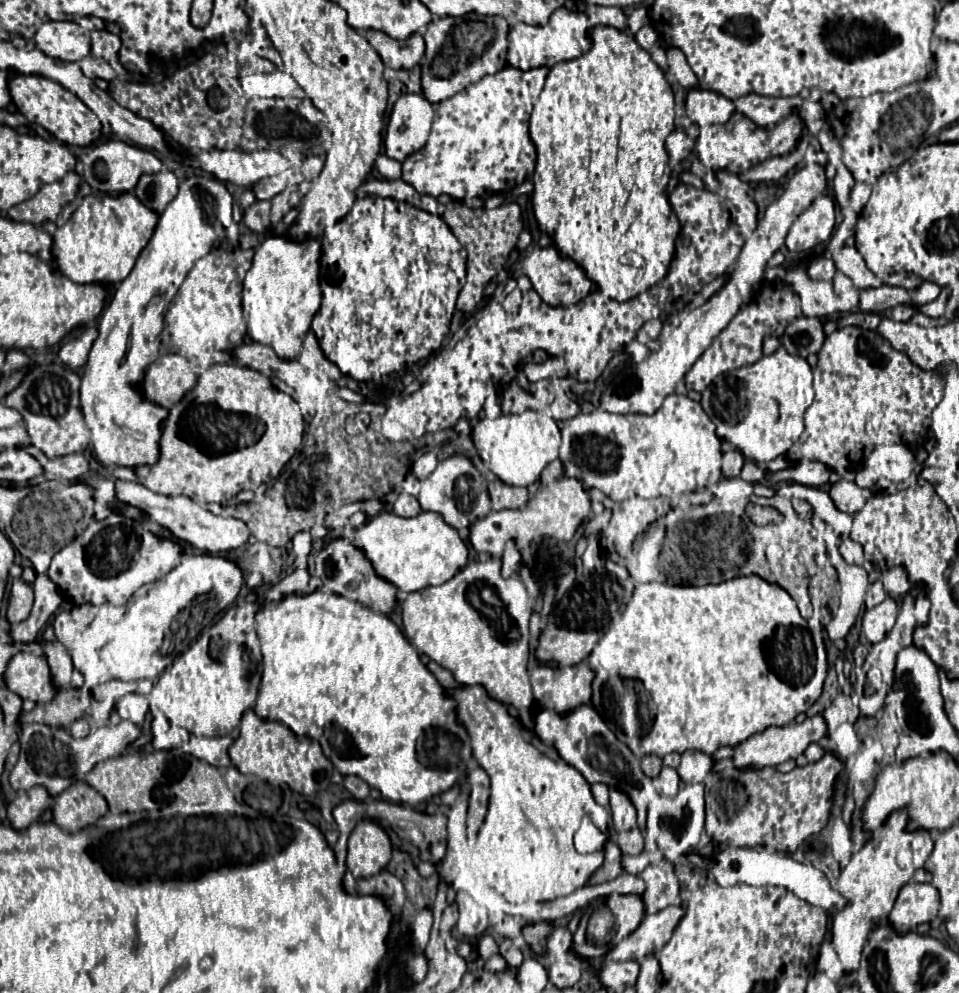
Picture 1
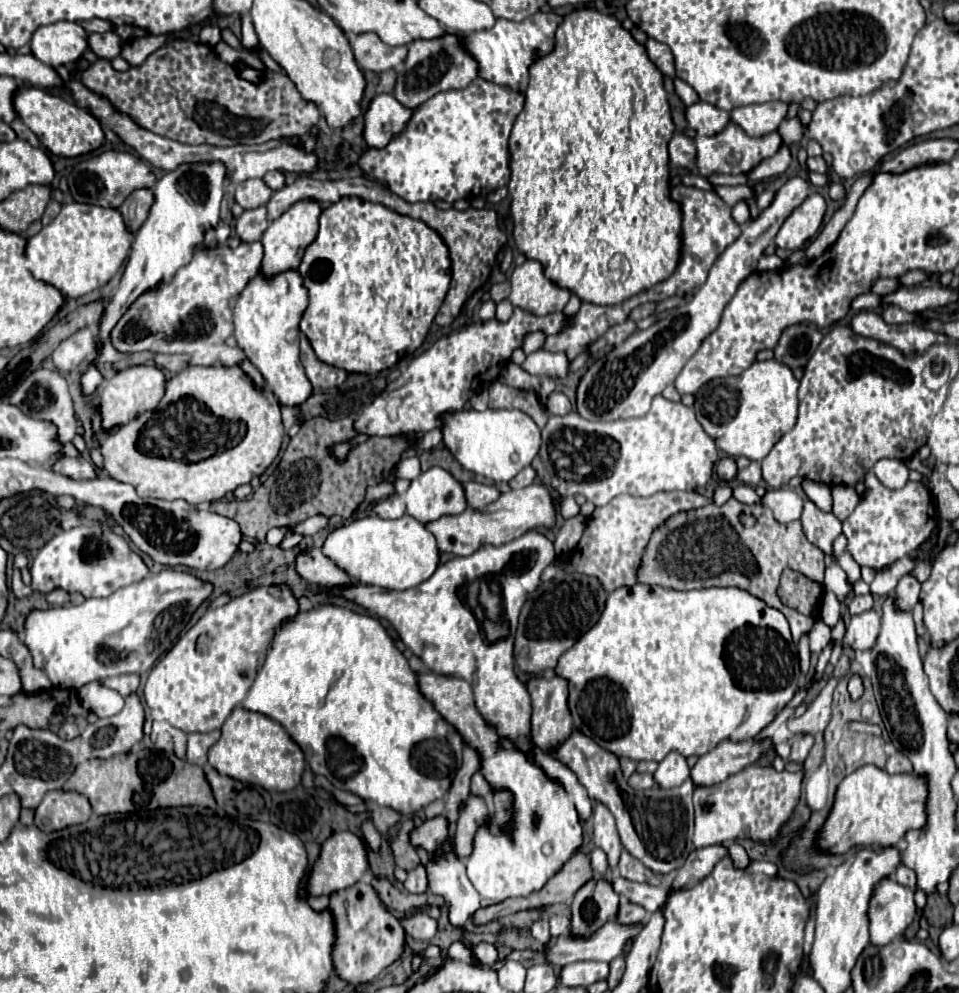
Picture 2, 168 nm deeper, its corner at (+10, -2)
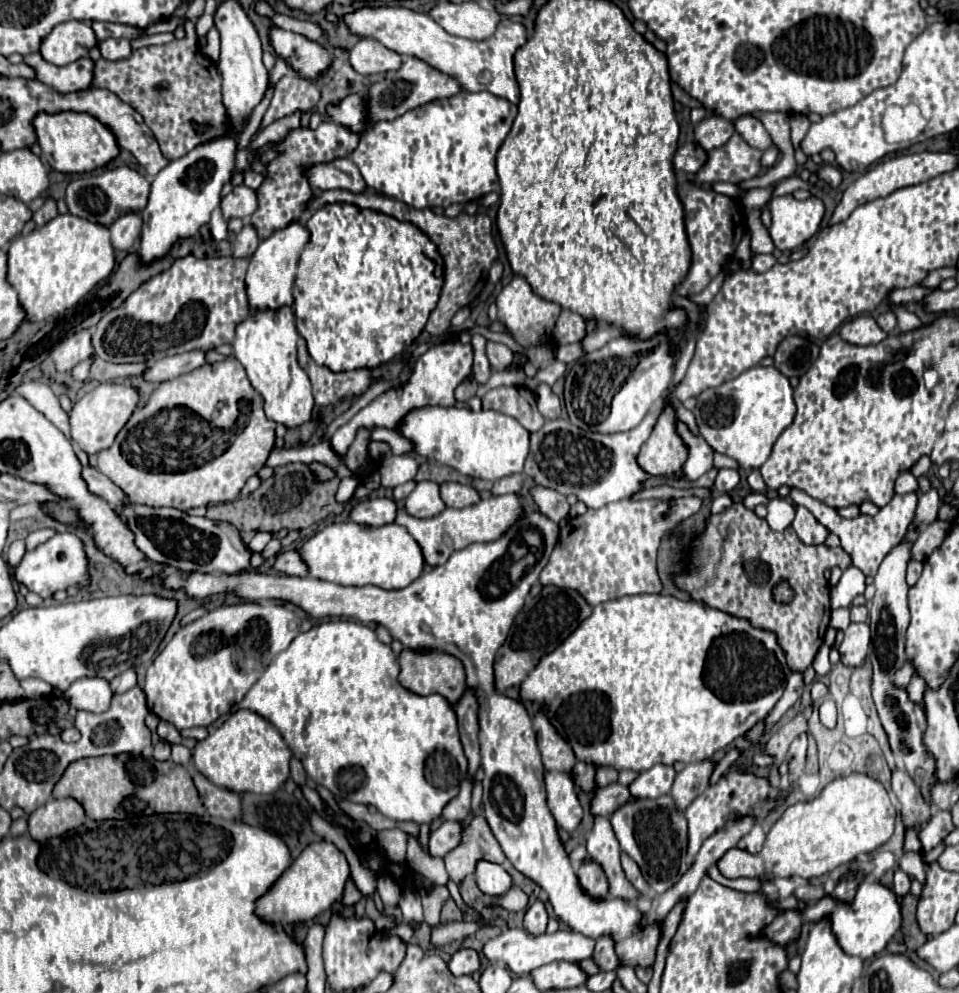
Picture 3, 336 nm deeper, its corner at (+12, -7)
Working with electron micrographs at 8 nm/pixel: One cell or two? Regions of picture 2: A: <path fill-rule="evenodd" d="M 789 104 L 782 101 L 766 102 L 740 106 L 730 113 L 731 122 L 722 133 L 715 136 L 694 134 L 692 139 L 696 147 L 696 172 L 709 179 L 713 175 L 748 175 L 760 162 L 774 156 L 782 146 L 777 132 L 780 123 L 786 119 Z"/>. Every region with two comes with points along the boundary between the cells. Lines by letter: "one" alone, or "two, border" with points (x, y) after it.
A: two, border (731, 121), (754, 138), (771, 131), (776, 131)

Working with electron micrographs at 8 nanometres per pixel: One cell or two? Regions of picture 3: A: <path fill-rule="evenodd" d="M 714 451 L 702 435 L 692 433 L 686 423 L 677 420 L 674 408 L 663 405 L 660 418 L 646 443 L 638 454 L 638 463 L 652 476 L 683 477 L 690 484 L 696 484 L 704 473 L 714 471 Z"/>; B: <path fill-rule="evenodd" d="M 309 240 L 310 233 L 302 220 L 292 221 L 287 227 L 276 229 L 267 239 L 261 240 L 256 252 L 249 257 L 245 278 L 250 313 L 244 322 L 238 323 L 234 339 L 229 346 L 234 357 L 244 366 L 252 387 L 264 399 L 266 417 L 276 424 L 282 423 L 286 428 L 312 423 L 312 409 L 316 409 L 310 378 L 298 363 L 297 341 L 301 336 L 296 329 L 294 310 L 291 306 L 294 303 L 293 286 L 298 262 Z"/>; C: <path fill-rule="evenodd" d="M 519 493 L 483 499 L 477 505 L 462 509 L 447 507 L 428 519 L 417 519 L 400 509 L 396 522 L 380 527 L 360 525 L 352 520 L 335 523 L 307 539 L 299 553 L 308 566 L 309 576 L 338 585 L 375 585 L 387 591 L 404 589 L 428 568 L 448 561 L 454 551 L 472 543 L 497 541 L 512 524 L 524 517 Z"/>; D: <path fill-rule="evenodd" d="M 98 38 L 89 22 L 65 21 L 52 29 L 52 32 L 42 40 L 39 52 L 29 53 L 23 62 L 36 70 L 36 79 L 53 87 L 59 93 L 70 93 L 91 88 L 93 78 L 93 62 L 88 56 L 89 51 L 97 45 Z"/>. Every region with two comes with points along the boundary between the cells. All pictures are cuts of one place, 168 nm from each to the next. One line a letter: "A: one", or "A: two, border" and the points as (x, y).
A: two, border (676, 419), (675, 432), (681, 438), (687, 451), (681, 466), (680, 476)
B: two, border (290, 306), (283, 304), (275, 308), (251, 309)
C: two, border (395, 522), (402, 525), (416, 541), (423, 555), (426, 567)
D: two, border (39, 52), (45, 60), (56, 65), (72, 62), (82, 56), (87, 57)

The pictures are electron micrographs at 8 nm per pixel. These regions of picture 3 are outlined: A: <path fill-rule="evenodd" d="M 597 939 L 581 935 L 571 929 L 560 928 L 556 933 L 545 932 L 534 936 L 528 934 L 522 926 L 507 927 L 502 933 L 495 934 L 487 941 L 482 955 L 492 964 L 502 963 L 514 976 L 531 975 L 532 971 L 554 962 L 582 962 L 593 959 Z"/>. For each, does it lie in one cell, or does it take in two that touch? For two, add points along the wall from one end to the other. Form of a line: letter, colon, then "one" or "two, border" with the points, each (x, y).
A: one

